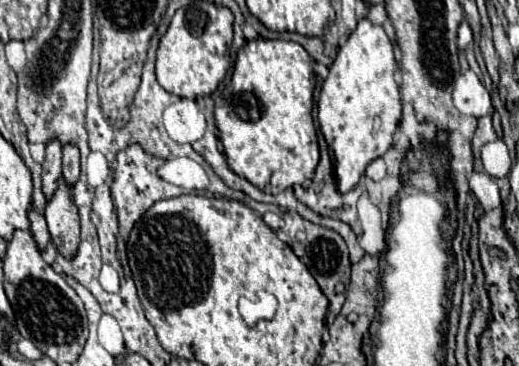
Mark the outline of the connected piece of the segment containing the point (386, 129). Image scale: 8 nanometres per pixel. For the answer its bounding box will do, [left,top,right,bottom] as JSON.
[317,18,401,192]

